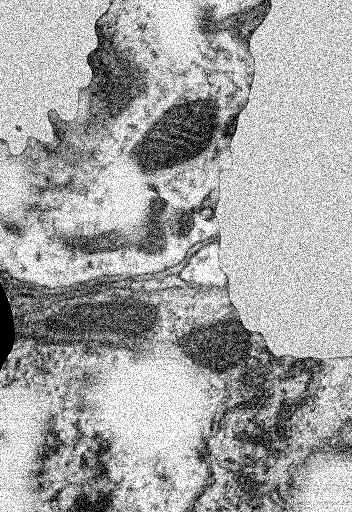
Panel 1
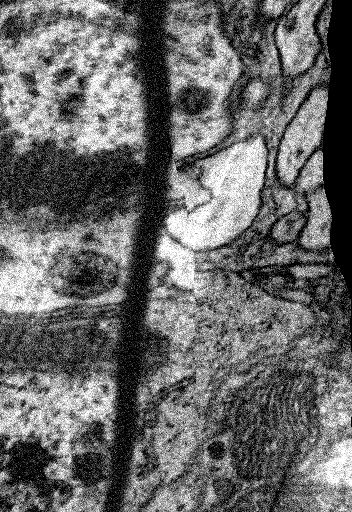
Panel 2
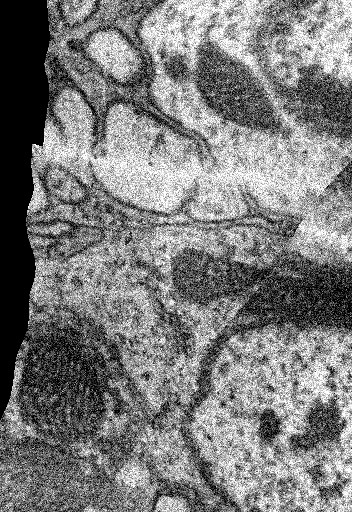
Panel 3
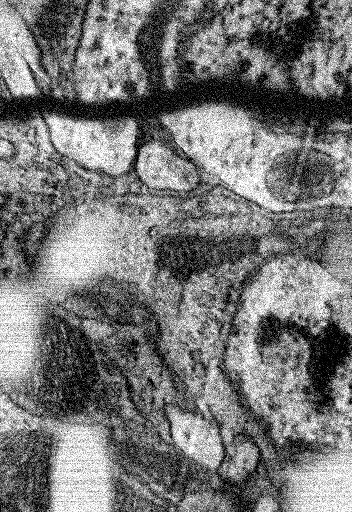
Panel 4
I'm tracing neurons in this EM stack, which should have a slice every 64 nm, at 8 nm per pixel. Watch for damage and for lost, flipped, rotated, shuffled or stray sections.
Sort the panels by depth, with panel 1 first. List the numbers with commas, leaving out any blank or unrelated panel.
1, 3, 2, 4

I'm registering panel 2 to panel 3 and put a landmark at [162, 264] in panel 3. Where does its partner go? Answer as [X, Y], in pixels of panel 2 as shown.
[186, 343]

